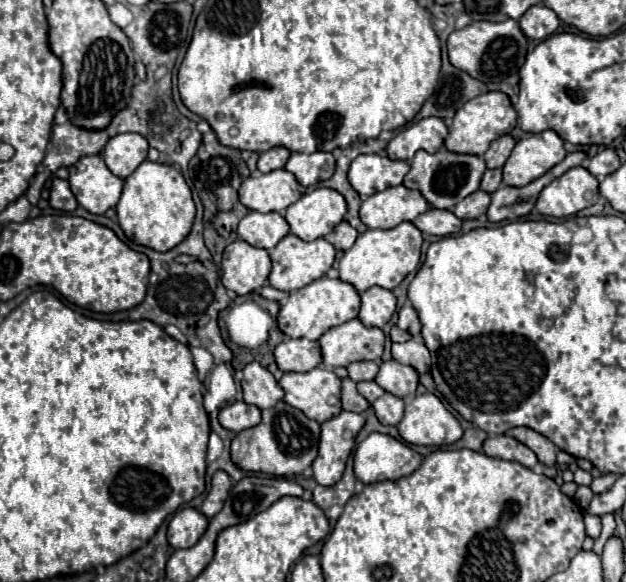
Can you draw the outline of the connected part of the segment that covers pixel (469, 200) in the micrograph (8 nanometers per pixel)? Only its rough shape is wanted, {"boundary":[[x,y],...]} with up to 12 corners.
{"boundary":[[481,189],[455,205],[459,219],[475,219],[489,207],[489,193]]}

